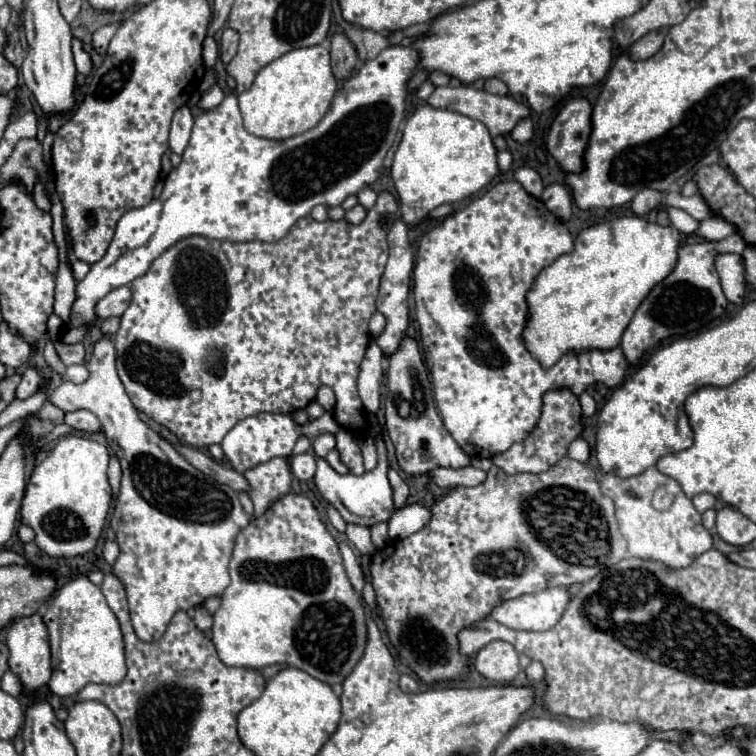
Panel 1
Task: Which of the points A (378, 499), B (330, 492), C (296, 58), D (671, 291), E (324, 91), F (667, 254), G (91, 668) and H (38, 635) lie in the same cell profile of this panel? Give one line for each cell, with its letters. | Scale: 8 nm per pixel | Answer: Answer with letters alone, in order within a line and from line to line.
A B
C E
D
F
G
H

